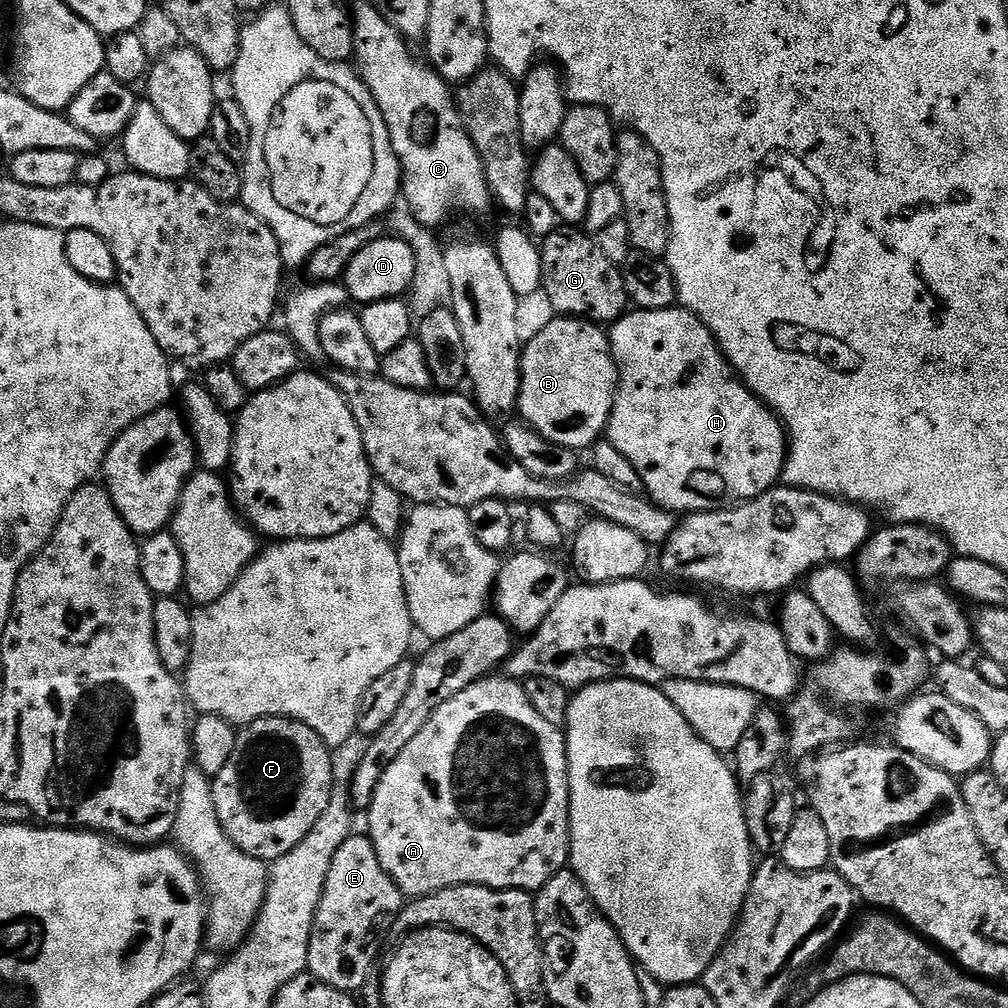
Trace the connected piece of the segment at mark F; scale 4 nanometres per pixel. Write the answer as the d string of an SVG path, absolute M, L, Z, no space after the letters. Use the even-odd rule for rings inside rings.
M267 716L247 725L236 737L230 762L212 781L218 822L234 846L265 862L290 854L330 806L332 756L310 726L287 716Z

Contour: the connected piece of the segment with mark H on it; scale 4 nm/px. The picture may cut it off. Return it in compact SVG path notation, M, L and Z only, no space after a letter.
M673 306L666 310L632 310L615 321L610 328L610 343L612 357L616 359L618 369L618 391L616 404L612 407L612 417L608 419L606 438L626 458L630 458L630 466L638 470L644 483L644 492L659 508L677 514L691 514L694 512L714 512L717 508L735 506L746 500L753 500L763 492L769 492L777 487L778 481L784 475L784 458L786 455L786 429L780 423L780 417L764 403L760 397L755 396L744 381L737 376L728 359L724 357L710 330L700 319L683 306Z

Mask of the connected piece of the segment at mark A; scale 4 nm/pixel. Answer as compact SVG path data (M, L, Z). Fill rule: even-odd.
M492 674L483 680L466 686L454 698L442 702L438 710L418 730L418 735L410 741L410 746L398 754L390 766L386 766L386 774L378 782L378 790L374 790L372 805L366 810L368 829L366 835L372 841L378 854L378 862L382 862L382 870L394 878L394 882L405 897L415 898L434 894L438 890L446 890L450 886L477 884L487 888L521 888L524 892L535 894L540 891L554 874L565 871L570 860L570 841L568 839L568 741L560 728L550 726L534 706L530 706L530 698L526 698L523 683L500 674Z

